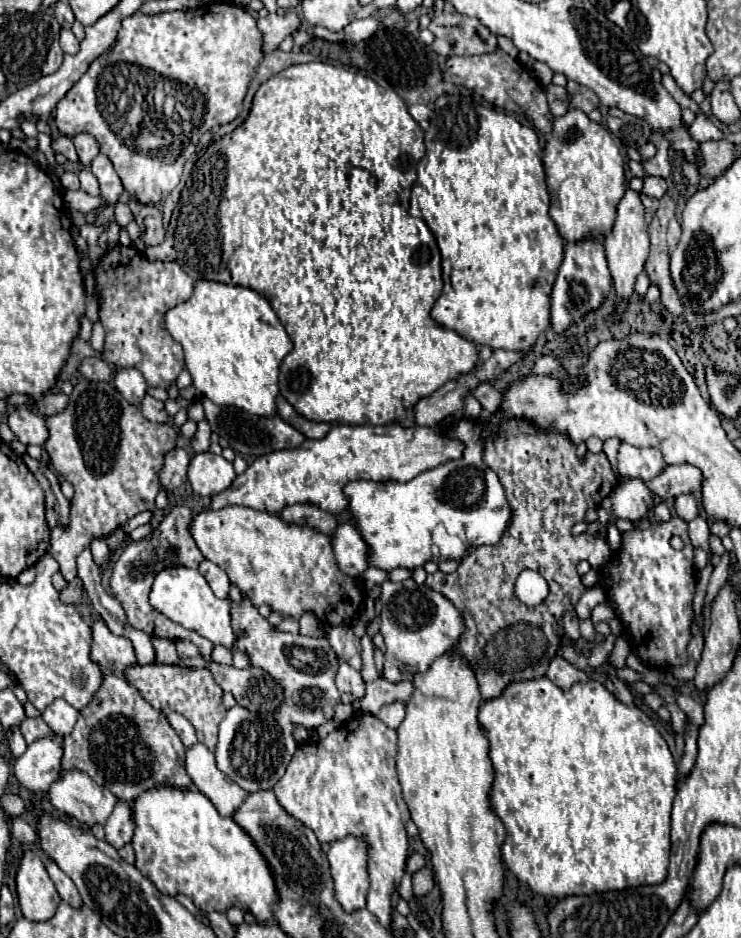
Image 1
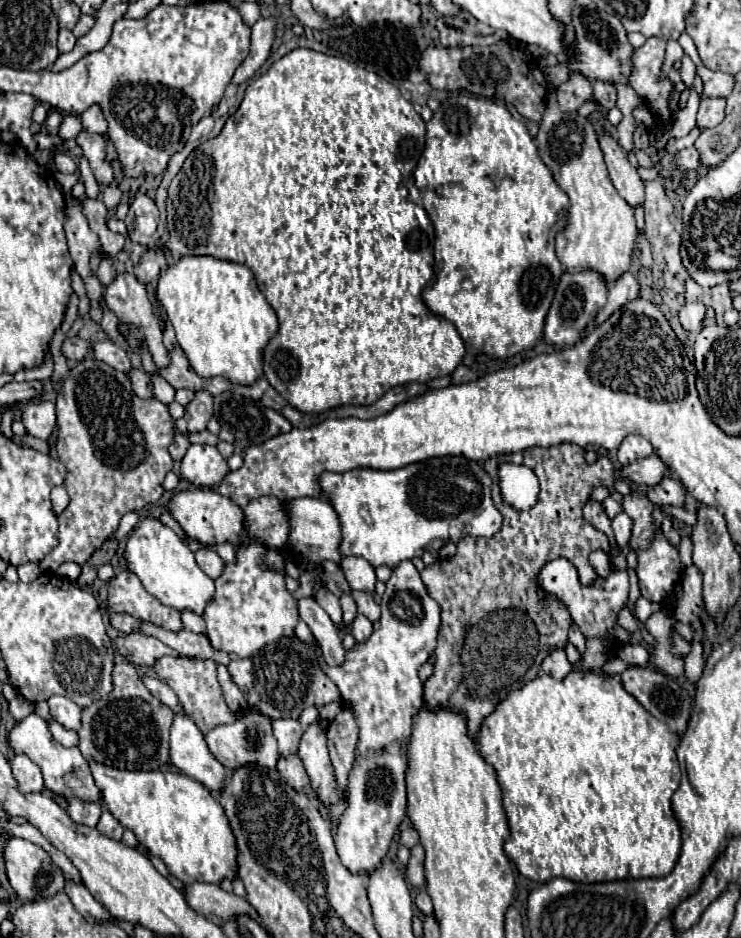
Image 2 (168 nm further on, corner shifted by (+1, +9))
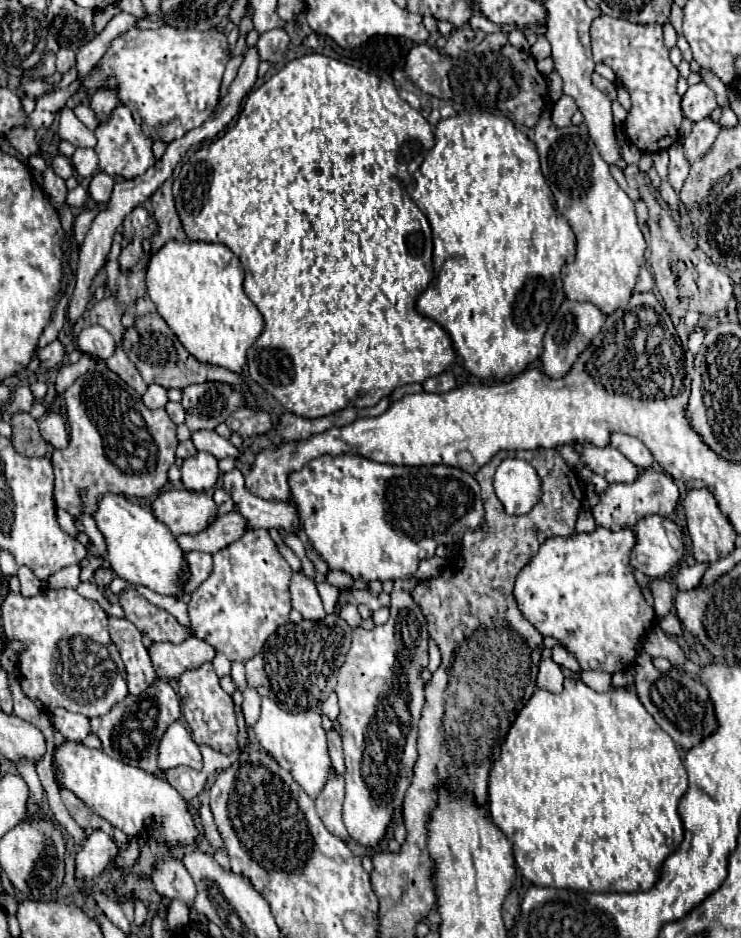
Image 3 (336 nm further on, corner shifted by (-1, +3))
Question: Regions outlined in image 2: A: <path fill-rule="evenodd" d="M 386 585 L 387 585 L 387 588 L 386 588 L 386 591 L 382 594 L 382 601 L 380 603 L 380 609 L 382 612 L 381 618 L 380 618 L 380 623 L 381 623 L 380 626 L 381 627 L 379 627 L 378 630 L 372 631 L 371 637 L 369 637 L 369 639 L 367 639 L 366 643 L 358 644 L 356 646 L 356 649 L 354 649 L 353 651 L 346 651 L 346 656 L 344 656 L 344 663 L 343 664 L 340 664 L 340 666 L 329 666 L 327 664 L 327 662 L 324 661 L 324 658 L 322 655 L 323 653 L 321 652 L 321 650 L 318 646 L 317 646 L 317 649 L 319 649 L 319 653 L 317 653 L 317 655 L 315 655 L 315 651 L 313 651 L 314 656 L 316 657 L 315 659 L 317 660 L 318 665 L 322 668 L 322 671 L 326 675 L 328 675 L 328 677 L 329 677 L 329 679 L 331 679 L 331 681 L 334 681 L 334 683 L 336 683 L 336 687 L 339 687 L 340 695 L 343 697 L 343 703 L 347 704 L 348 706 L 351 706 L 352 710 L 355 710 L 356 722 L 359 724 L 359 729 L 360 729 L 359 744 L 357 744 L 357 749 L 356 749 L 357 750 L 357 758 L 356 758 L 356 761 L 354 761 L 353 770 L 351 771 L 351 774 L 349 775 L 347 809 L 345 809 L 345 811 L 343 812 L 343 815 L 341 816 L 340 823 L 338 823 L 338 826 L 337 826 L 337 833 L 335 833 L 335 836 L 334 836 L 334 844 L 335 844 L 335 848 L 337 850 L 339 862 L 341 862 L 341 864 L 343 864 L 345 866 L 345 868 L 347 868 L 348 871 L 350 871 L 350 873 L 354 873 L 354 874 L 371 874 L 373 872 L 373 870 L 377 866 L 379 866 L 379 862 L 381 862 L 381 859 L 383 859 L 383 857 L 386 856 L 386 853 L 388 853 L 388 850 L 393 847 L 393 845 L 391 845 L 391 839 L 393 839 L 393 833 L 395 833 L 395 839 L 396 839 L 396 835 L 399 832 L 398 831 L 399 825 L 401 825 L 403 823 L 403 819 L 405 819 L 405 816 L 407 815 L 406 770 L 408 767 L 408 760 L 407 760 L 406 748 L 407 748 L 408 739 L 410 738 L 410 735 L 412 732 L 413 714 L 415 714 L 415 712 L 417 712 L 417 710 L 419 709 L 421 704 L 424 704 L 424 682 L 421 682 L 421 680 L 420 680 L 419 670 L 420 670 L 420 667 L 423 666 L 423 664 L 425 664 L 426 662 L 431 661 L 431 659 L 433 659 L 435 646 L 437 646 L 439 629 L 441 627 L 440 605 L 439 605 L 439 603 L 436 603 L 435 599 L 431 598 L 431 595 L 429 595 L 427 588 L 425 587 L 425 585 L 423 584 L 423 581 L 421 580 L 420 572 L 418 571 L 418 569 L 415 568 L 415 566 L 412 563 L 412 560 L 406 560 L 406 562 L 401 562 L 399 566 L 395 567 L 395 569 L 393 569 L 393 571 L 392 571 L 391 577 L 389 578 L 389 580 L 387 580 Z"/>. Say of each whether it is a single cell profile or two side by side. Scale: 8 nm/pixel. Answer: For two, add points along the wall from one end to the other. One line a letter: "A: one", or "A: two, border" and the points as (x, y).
A: one

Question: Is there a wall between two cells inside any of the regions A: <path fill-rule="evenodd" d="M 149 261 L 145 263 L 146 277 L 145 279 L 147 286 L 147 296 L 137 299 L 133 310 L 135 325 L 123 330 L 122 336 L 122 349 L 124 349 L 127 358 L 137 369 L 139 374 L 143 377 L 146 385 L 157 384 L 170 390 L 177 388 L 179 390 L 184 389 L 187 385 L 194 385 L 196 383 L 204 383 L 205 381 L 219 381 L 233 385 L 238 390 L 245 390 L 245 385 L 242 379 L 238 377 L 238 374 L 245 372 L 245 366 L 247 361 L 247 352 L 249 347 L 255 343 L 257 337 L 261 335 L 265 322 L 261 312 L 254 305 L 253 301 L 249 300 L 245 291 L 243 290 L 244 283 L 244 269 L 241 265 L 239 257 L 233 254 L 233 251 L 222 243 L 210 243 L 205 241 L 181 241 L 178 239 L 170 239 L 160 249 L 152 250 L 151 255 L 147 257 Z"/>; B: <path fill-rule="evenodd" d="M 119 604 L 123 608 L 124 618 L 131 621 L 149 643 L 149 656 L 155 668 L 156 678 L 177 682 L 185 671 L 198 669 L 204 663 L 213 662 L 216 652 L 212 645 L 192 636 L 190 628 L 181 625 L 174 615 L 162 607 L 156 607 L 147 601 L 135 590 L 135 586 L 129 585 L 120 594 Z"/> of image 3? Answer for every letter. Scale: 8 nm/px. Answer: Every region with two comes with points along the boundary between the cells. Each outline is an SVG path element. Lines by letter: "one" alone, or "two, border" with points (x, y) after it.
A: two, border (148, 295), (158, 314), (176, 338), (198, 360), (228, 368), (237, 374)
B: two, border (191, 636), (178, 643), (161, 641), (149, 644)

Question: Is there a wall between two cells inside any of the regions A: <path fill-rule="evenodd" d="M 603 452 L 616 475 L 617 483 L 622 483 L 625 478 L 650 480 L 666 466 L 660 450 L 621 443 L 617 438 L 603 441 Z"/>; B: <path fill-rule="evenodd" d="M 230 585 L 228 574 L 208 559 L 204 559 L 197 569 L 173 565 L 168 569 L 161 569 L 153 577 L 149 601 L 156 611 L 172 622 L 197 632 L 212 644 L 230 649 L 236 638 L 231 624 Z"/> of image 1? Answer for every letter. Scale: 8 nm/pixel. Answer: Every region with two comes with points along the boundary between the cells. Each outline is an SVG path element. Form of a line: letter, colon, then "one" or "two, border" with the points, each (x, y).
A: two, border (621, 443), (616, 454), (616, 464), (623, 478)
B: two, border (197, 568), (210, 589), (218, 597), (228, 599)

